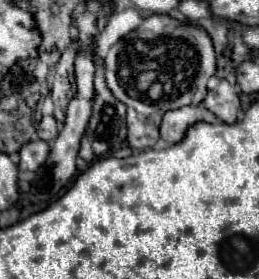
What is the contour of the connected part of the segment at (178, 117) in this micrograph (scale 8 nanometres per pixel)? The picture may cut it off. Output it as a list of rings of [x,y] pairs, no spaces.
[[[196,105],[196,107],[180,107],[180,109],[174,109],[174,111],[168,111],[164,113],[164,119],[162,119],[162,125],[160,125],[160,137],[164,141],[168,141],[170,145],[172,143],[178,143],[186,129],[198,121],[206,121],[206,123],[218,123],[220,119],[214,117],[214,113],[210,113],[204,105]]]

